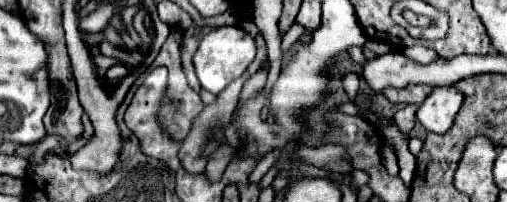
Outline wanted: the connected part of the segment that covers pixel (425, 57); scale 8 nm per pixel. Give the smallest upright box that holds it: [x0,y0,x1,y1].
[403,45,439,65]

